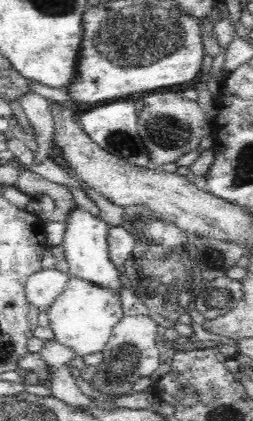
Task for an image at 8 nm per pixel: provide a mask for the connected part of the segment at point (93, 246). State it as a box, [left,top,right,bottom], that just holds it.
[63,206,125,296]

